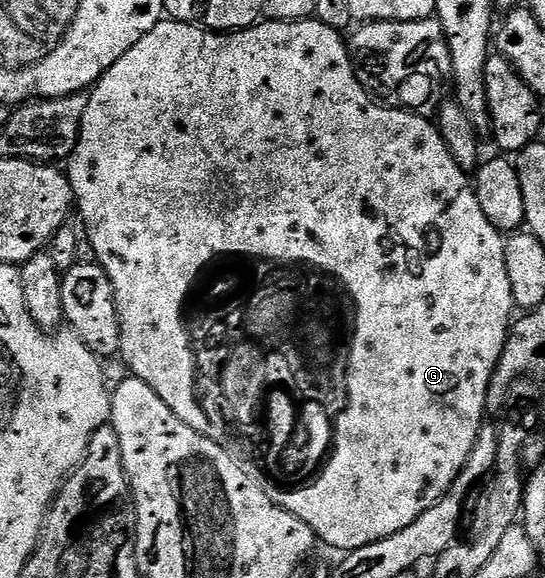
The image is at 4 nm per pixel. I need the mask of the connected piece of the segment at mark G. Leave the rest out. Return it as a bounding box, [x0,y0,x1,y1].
[68,19,516,551]

